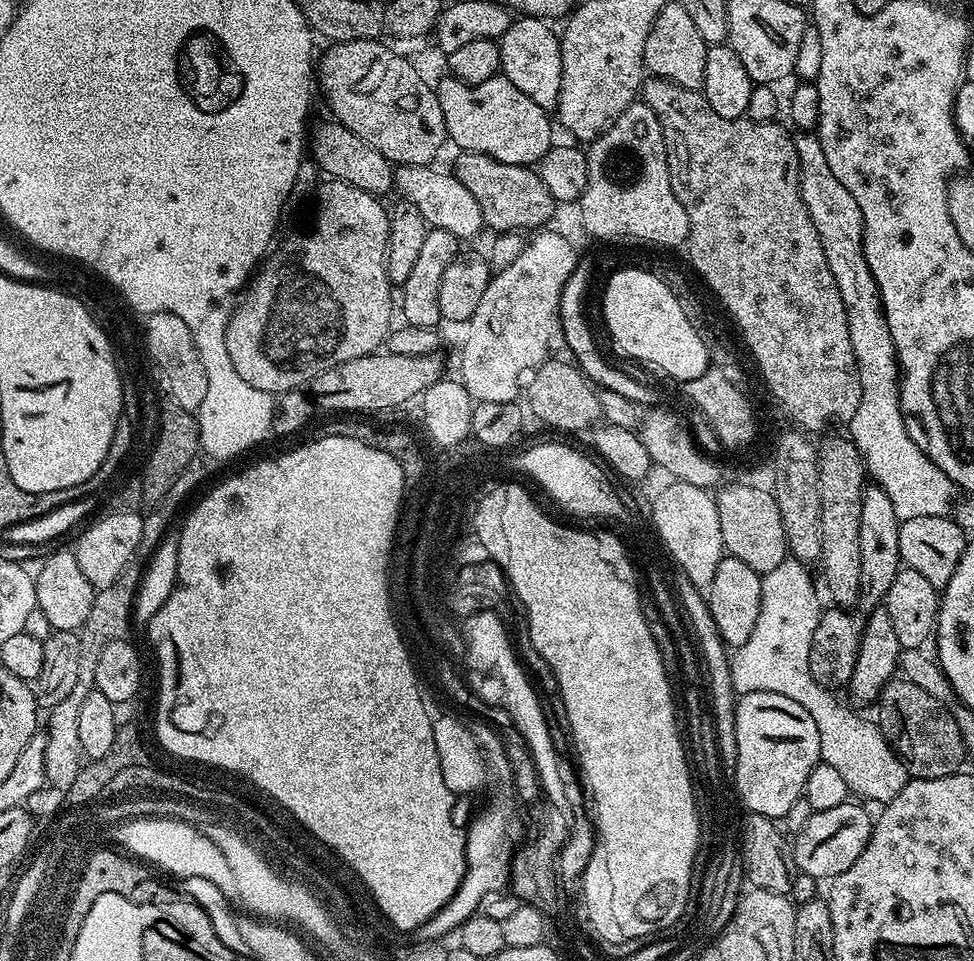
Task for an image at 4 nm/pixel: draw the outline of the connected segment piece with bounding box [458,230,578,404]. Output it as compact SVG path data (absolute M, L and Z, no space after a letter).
M540 230L535 233L536 236L527 241L524 249L514 262L501 272L493 275L492 281L486 286L486 294L482 294L482 302L478 302L478 310L474 310L474 314L466 322L466 329L468 328L468 337L464 340L464 349L460 352L460 373L458 379L463 384L466 391L471 394L473 401L476 402L510 402L517 403L527 393L529 386L534 382L534 374L546 363L549 359L548 353L548 339L552 336L552 328L554 332L554 321L557 319L557 312L559 310L559 300L562 294L563 286L566 285L567 279L570 278L571 272L574 270L578 261L578 254L576 248L563 236L560 232L544 232L548 230Z

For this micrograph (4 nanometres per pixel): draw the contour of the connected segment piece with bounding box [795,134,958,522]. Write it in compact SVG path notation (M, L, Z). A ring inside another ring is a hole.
M800 134L795 137L795 142L802 202L814 222L814 230L818 230L830 274L834 274L834 282L838 282L860 375L862 398L850 422L850 439L860 451L871 479L886 490L886 498L890 498L894 514L898 514L902 522L910 518L948 516L953 511L958 489L950 477L908 437L904 415L900 412L902 373L896 359L896 347L892 345L890 330L886 326L884 309L880 307L880 291L874 282L874 274L870 274L870 266L866 266L862 210L858 210L854 194L834 178L834 170L830 170L826 154L822 154L819 135Z

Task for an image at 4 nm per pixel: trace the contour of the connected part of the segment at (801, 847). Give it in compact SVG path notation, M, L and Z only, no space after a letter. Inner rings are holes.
M855 802L834 806L831 810L813 812L809 821L795 833L792 840L792 853L797 869L818 882L830 882L838 874L850 870L858 854L866 850L866 842L870 842L873 823L873 813L868 813L862 805Z

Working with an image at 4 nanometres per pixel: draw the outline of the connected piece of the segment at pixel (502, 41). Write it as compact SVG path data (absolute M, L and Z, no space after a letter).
M521 15L513 19L512 25L508 27L506 34L500 37L498 43L500 45L500 71L504 79L518 86L518 90L522 90L522 94L526 94L526 98L531 98L536 105L552 110L558 102L558 94L562 86L562 50L559 35L555 31L552 33L552 28L548 24L551 23L547 19Z

